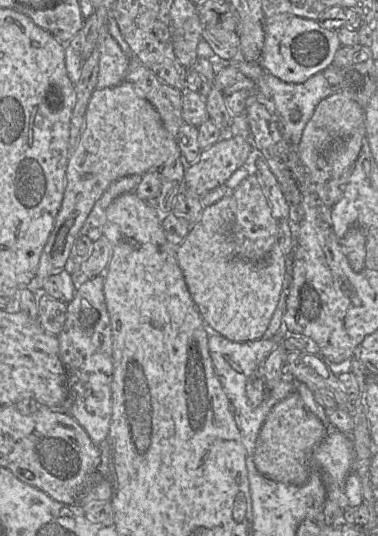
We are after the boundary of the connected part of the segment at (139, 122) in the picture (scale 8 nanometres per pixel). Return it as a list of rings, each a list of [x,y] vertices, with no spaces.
[[[124,81],[114,87],[95,89],[87,106],[79,142],[69,157],[61,208],[28,288],[35,295],[44,293],[46,279],[64,269],[95,202],[112,182],[129,175],[160,170],[171,157],[180,157],[176,137],[165,129],[157,110],[135,90],[132,83]]]

